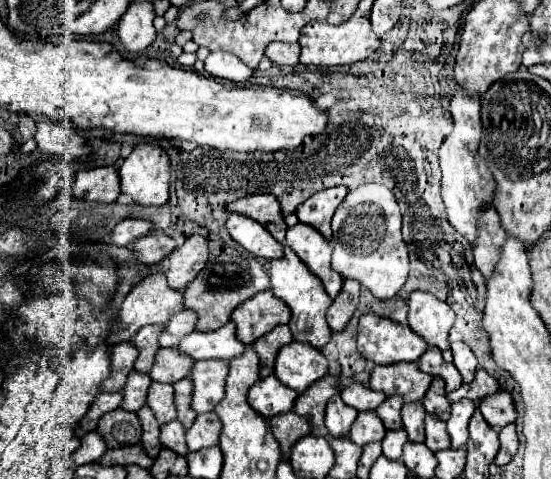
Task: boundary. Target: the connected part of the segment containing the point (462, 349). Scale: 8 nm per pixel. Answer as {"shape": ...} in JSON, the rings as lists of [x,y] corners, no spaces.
{"shape":[[[453,342],[451,350],[453,350],[453,358],[455,358],[453,364],[461,372],[463,382],[471,382],[475,376],[475,370],[477,370],[475,354],[471,352],[471,348],[465,342]]]}

